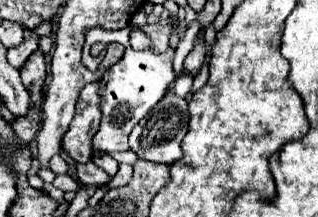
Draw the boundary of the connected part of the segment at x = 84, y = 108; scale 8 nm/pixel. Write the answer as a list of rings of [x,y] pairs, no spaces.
[[[99,82],[87,84],[79,92],[77,106],[75,106],[75,118],[71,120],[71,126],[63,136],[63,150],[75,162],[87,162],[93,156],[91,140],[93,140],[93,136],[99,128],[99,120],[101,120],[99,102],[101,102]]]

